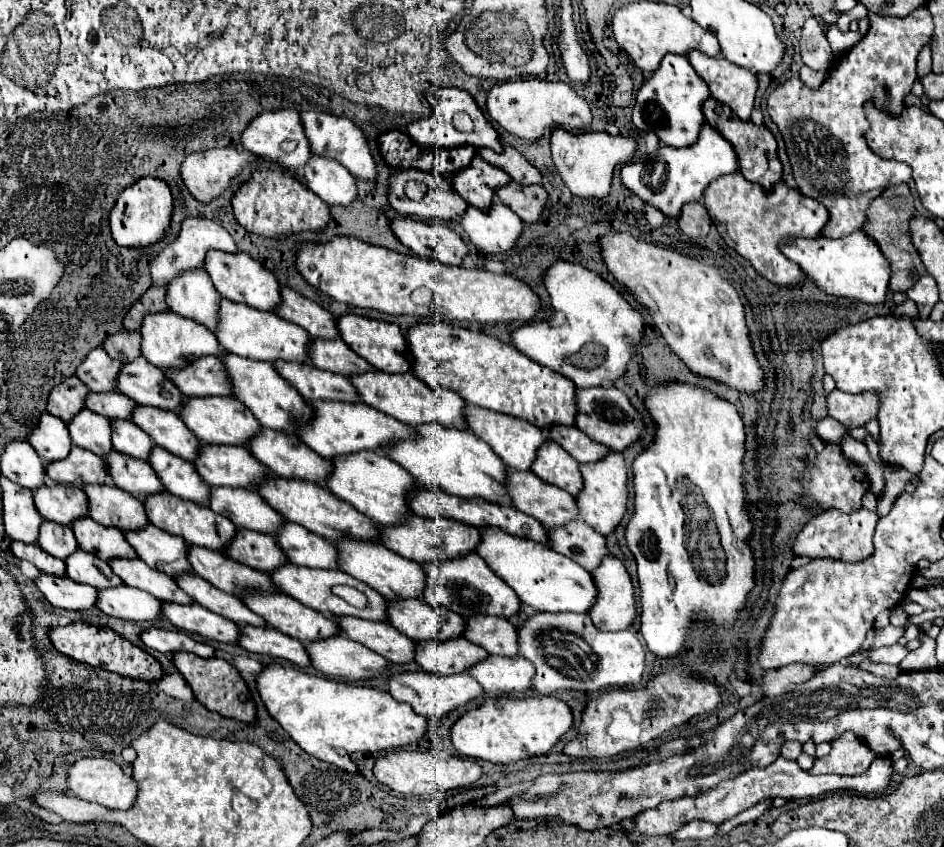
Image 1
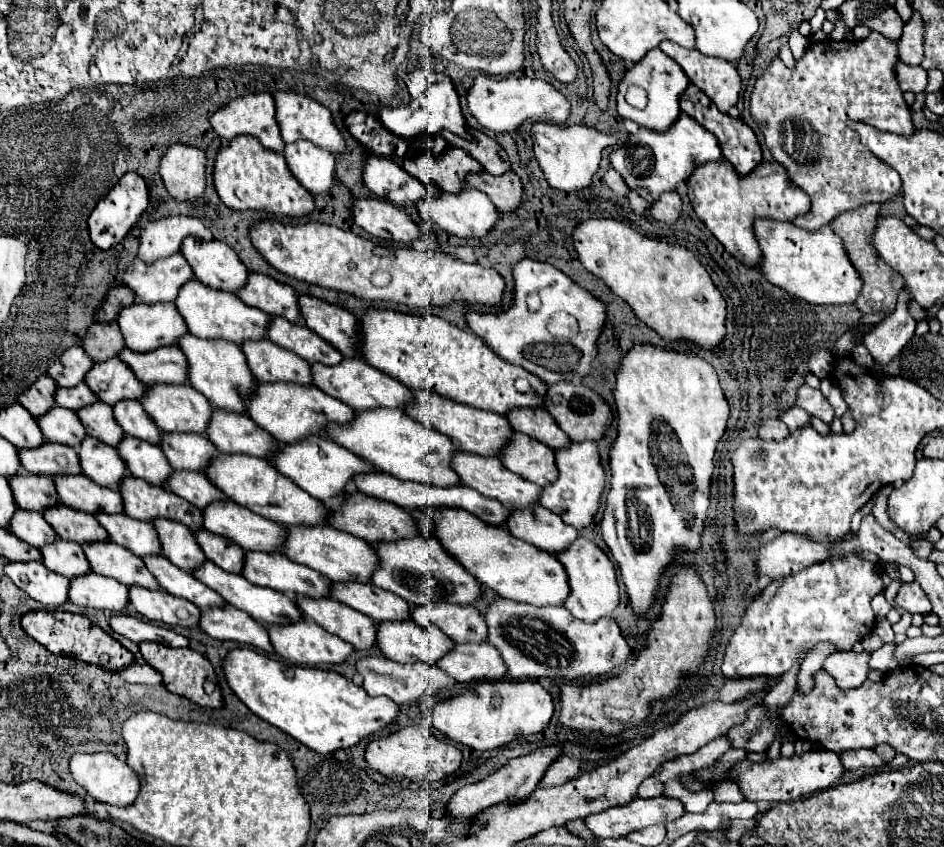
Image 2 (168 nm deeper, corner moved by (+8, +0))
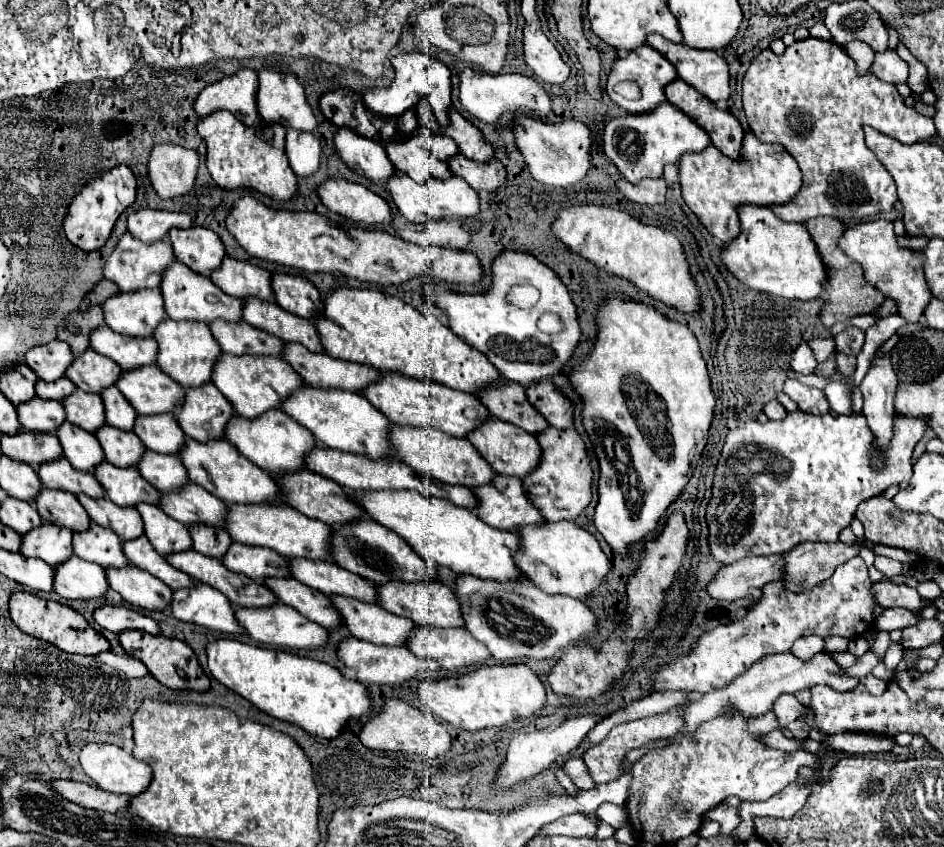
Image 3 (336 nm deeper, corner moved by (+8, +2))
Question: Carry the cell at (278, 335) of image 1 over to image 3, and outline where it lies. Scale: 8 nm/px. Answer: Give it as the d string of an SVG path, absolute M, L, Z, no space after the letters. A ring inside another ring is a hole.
M179 260L171 262L163 270L159 288L161 288L161 294L163 294L163 302L165 302L165 312L173 320L195 320L195 322L205 322L205 324L211 324L217 318L227 320L227 322L239 322L241 320L241 308L243 308L243 304L241 304L239 298L227 296L207 276L201 276L201 274L193 272L191 268L183 266L183 262L179 262ZM207 294L219 296L219 302L215 302L215 304L207 302Z

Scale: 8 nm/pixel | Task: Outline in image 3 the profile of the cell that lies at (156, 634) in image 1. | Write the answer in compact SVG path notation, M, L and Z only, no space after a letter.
M109 604L99 606L93 612L93 618L101 628L115 632L115 634L119 634L123 630L131 630L131 628L159 634L159 624L153 618L149 618L137 610L125 608L125 606L109 606Z

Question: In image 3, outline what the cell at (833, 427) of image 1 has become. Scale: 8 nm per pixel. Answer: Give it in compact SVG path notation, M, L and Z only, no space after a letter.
M777 400L767 402L767 404L763 406L763 412L767 414L767 418L769 418L769 420L783 420L783 416L787 416L785 408L783 408Z

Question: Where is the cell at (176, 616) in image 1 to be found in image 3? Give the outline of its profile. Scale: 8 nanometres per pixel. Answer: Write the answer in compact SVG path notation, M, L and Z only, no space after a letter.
M105 568L109 588L119 592L121 598L133 606L147 610L167 610L167 600L171 600L171 588L159 578L135 568Z

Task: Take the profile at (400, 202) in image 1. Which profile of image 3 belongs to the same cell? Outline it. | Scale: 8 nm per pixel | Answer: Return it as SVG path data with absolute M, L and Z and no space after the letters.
M337 128L333 134L335 150L339 158L357 174L373 180L383 182L389 180L389 176L395 172L391 160L387 158L387 152L383 144L365 138L351 128Z

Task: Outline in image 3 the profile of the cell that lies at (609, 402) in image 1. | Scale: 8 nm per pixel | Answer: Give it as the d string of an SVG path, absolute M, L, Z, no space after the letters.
M549 380L533 382L527 388L527 400L531 406L555 428L571 428L573 426L573 408L571 402L557 390Z

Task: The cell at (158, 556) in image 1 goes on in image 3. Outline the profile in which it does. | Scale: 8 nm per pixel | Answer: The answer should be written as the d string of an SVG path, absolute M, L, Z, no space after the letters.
M79 494L77 498L95 524L113 530L121 540L139 538L143 534L143 520L135 508L121 508L107 498L89 498L85 494Z

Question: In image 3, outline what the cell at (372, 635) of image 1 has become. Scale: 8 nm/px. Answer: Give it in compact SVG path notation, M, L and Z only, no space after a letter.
M267 578L263 584L277 596L279 602L297 608L307 620L317 622L323 628L335 628L341 624L339 614L331 608L331 602L323 592L315 592L295 578Z

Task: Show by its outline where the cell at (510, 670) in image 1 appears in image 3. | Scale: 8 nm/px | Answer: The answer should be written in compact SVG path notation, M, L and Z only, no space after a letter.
M415 626L405 644L415 656L435 660L441 668L457 672L481 664L489 658L487 648L479 644L465 628Z

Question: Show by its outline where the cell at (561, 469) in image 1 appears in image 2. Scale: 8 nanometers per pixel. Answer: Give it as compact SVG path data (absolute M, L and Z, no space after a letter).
M515 432L511 446L507 446L501 454L501 462L511 472L539 486L553 484L559 472L555 464L555 452L523 432Z

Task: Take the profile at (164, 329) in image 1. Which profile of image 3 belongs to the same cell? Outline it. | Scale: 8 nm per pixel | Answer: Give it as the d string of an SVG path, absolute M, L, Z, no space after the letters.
M143 288L139 292L119 292L101 304L105 324L119 334L149 338L157 324L165 318L163 296L159 288Z

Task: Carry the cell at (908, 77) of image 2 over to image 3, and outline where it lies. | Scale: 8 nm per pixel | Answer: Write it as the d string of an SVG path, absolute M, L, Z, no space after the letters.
M891 50L885 52L877 52L871 64L871 72L883 80L883 82L891 82L891 84L899 84L899 82L907 82L909 76L909 68L907 64Z

